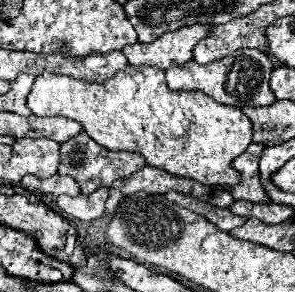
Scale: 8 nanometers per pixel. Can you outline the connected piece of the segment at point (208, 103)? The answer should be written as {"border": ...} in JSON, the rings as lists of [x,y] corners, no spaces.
{"border":[[[129,65],[121,75],[105,83],[85,83],[69,79],[65,75],[39,75],[35,79],[33,91],[29,93],[27,107],[37,117],[67,117],[83,125],[85,133],[109,151],[131,151],[141,153],[147,165],[159,167],[171,175],[193,179],[209,187],[235,187],[241,175],[231,167],[231,161],[239,157],[245,147],[251,145],[253,123],[245,119],[241,109],[225,107],[205,93],[197,91],[169,91],[165,83],[165,71],[153,67],[133,67]]]}

